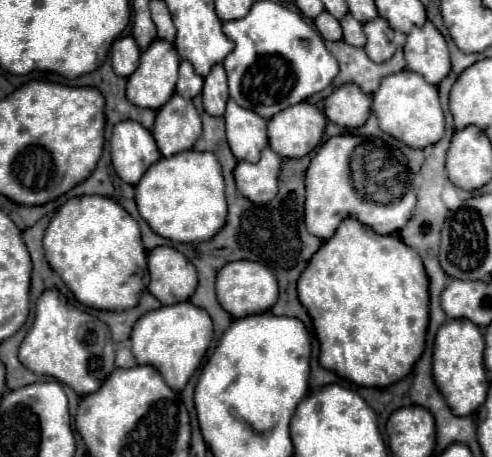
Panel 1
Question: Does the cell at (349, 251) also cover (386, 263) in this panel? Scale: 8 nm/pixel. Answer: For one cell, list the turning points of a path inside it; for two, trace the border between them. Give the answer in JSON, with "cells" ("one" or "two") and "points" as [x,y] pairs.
{"cells":"one","points":[[367,260]]}

